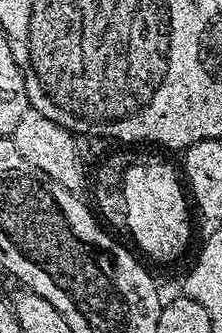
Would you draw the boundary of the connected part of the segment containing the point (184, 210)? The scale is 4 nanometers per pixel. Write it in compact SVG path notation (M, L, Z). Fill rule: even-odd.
M131 162L122 175L122 188L126 202L125 230L130 231L134 238L133 246L143 256L146 254L148 258L159 259L162 263L180 258L190 243L192 207L188 202L187 188L175 164L173 167L170 163Z

